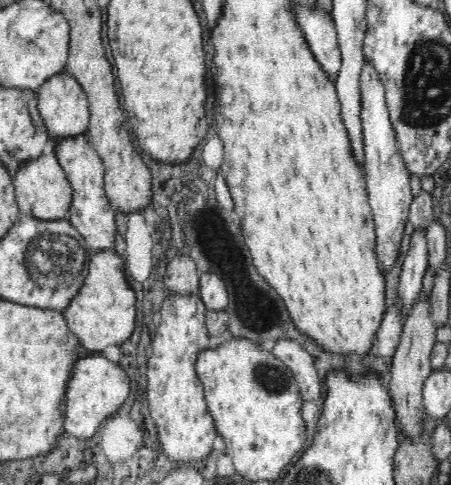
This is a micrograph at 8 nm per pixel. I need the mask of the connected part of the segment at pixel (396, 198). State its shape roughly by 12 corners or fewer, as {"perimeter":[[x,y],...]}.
{"perimeter":[[364,64],[364,175],[376,254],[399,258],[411,174],[379,73]]}

